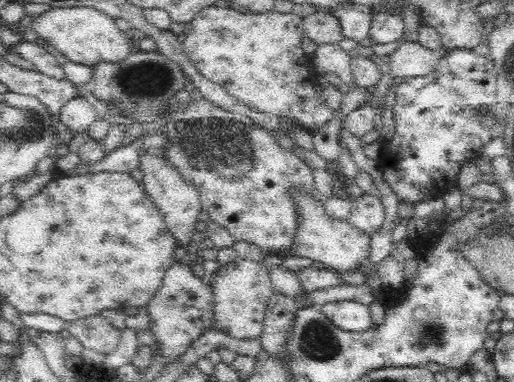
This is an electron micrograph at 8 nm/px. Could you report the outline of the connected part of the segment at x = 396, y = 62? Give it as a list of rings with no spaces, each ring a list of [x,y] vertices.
[[[406,41],[390,54],[388,66],[393,77],[422,77],[429,74],[440,59],[438,51],[429,50],[418,42]]]

